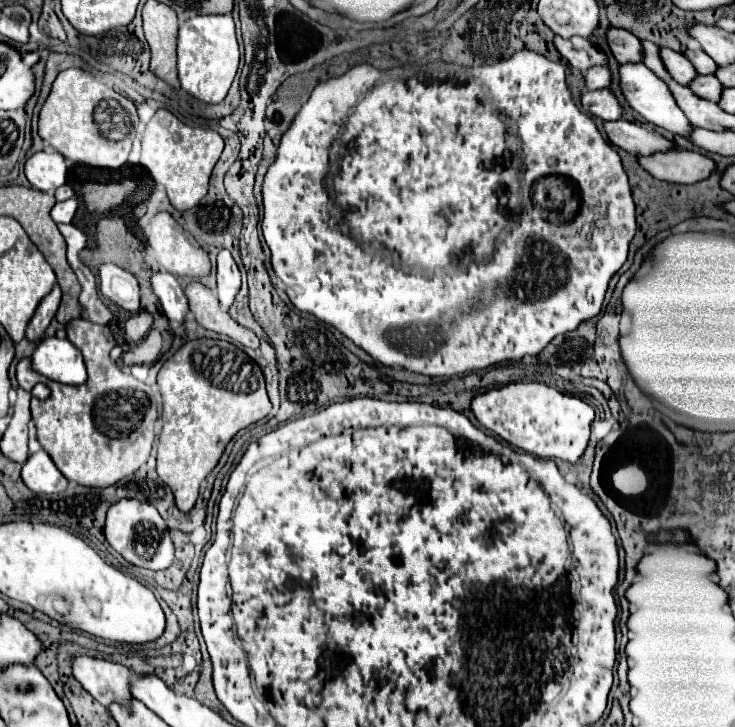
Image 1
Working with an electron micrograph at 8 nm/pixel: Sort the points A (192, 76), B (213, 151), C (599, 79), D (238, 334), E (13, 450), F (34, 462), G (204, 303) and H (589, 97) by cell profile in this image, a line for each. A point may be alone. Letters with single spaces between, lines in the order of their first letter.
A
B
C
D G
E
F
H

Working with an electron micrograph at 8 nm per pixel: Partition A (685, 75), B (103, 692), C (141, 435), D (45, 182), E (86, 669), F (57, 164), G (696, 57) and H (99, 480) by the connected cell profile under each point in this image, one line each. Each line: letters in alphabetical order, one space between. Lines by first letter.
A
B E
C H
D F
G

